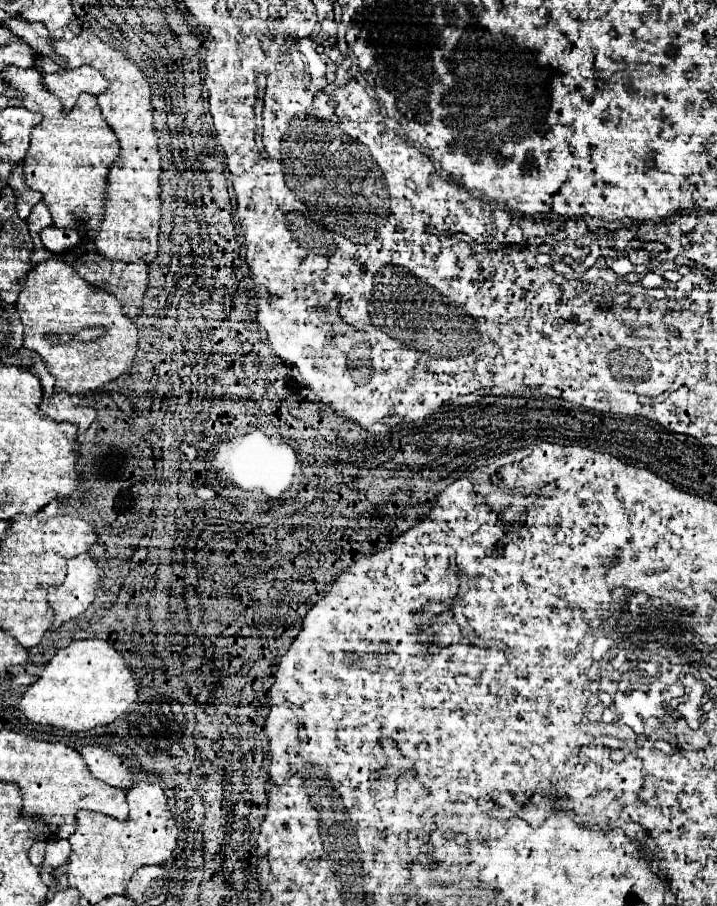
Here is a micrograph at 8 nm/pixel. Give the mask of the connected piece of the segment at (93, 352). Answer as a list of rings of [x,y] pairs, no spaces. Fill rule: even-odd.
[[[50,257],[38,267],[34,267],[28,277],[26,285],[18,297],[18,315],[24,323],[24,349],[36,351],[46,365],[46,371],[56,379],[56,389],[66,391],[70,395],[86,395],[88,391],[94,391],[102,387],[104,383],[120,377],[132,367],[134,355],[136,355],[136,345],[138,345],[138,329],[134,321],[126,315],[122,315],[122,305],[114,295],[90,287],[84,279],[76,275],[76,271],[64,263],[60,257]],[[82,331],[94,331],[90,337],[80,339]]]

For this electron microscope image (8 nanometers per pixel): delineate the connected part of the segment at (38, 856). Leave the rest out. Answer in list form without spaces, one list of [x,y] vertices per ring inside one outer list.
[[[44,841],[34,843],[34,845],[30,847],[30,853],[28,853],[30,863],[34,863],[34,865],[42,865],[42,861],[44,861],[44,851],[46,851],[46,843],[44,843]]]

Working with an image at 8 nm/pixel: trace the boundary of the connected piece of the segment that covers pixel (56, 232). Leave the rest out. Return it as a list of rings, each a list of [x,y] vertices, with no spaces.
[[[54,225],[46,227],[40,231],[40,239],[44,247],[56,255],[76,247],[80,243],[80,235],[74,229],[62,229]]]

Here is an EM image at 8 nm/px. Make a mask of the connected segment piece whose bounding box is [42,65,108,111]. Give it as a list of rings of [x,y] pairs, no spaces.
[[[90,65],[56,73],[42,73],[42,83],[59,97],[62,111],[72,111],[78,95],[84,91],[90,95],[100,95],[102,91],[108,89],[106,77]]]

